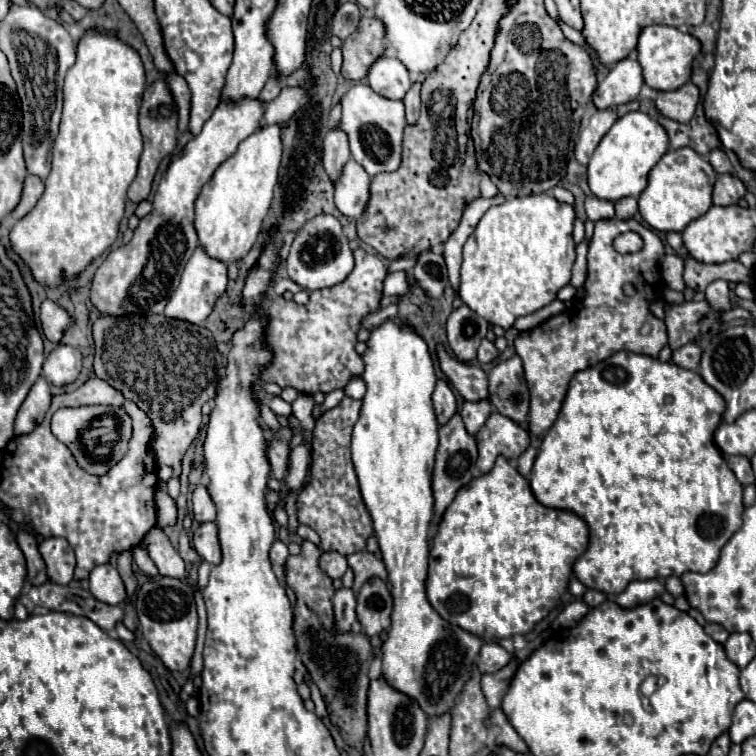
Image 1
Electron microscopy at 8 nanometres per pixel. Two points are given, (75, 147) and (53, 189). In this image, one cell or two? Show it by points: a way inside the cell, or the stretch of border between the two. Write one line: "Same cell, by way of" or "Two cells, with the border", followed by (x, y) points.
Same cell, by way of (66, 181)

